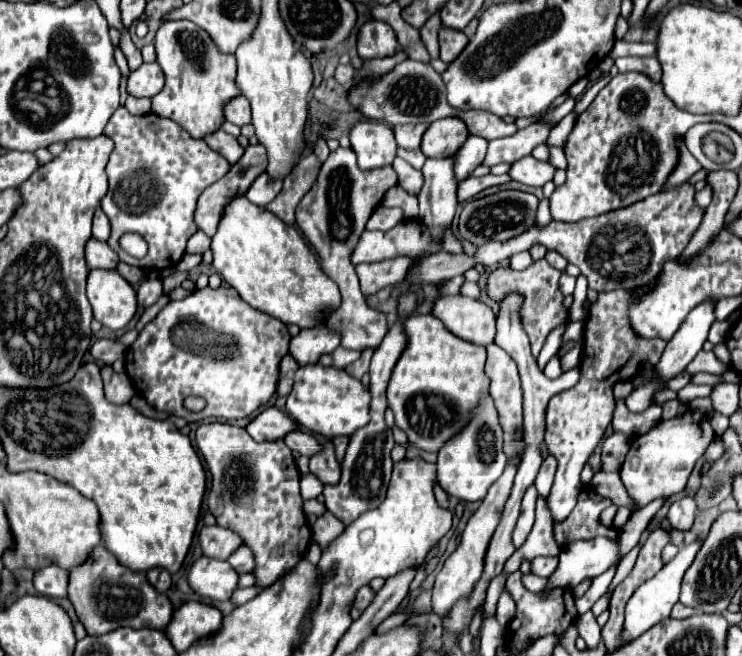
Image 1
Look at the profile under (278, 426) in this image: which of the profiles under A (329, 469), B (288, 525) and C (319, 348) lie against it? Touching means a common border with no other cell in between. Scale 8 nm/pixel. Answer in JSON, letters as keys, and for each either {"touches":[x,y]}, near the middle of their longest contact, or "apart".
{"A":"apart","B":{"touches":[260,441]},"C":"apart"}

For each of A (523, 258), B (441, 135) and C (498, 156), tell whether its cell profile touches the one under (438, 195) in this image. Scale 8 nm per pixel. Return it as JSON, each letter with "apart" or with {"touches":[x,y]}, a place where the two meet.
{"A":"apart","B":{"touches":[440,157]},"C":"apart"}

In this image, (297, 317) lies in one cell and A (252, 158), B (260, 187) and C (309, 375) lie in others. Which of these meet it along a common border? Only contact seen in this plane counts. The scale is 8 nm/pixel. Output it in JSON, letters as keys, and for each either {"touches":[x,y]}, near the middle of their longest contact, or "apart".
{"A":{"touches":[222,209]},"B":{"touches":[254,203]},"C":"apart"}

